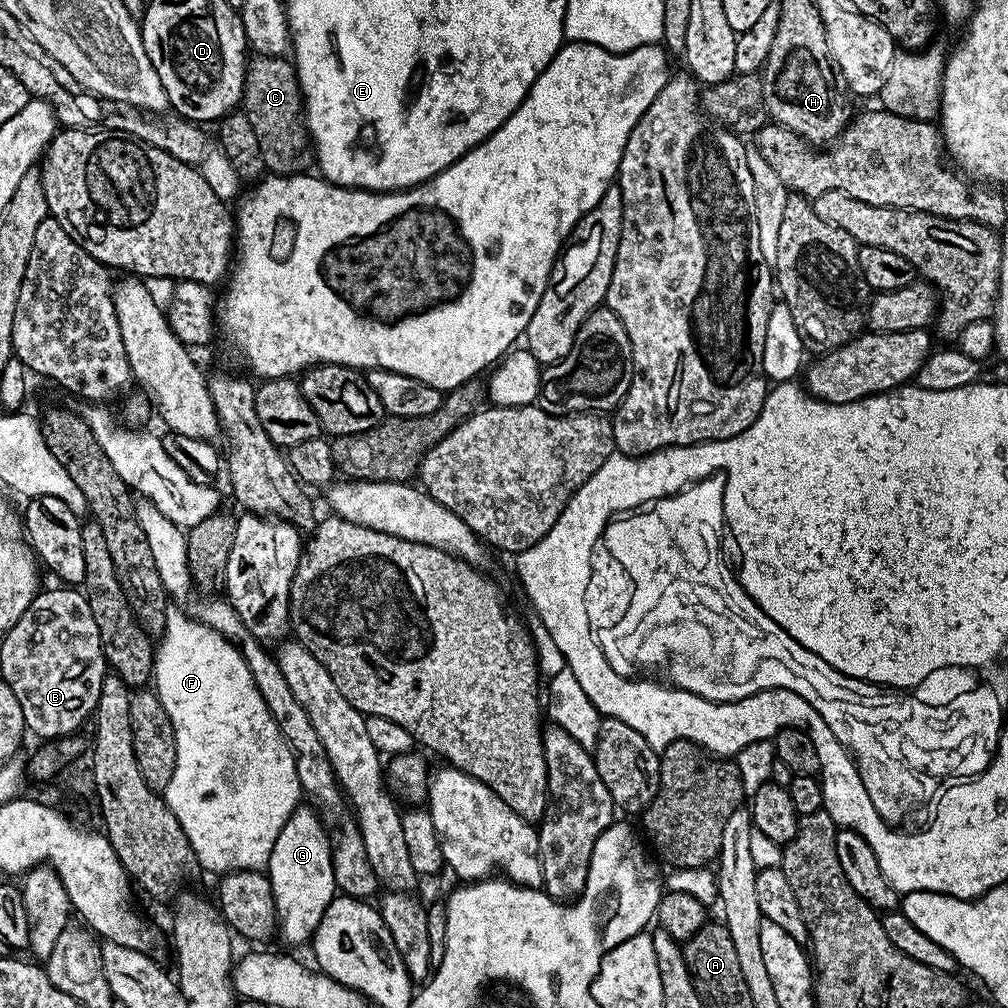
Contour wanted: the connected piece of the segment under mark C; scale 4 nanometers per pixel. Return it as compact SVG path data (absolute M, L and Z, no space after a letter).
M258 55L249 59L244 75L242 110L250 118L250 126L254 126L254 134L258 134L258 147L262 149L264 166L269 173L299 176L313 167L314 149L304 119L304 96L291 59Z

